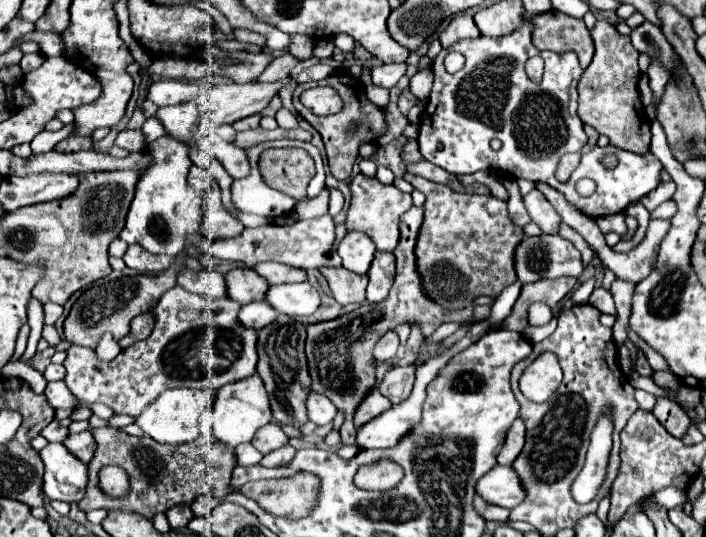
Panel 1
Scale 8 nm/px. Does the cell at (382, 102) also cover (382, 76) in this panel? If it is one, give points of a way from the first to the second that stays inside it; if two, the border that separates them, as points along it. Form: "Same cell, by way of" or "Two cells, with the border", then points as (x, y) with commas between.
Two cells, with the border (372, 69), (372, 71), (370, 71), (370, 73), (372, 73), (372, 83), (374, 83), (374, 85), (378, 87), (383, 87), (384, 89), (389, 90)

